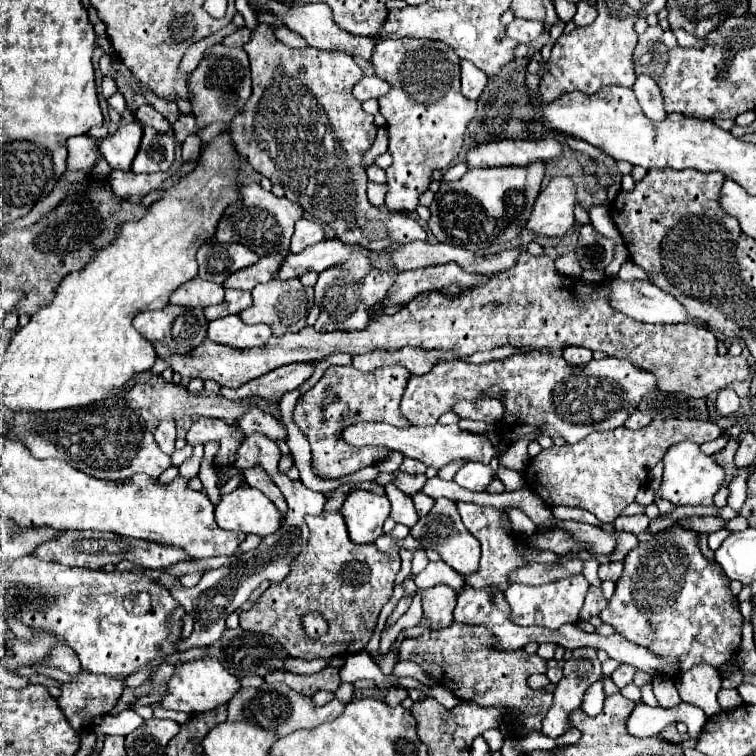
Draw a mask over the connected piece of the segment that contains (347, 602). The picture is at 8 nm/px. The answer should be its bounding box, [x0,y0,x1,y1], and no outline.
[239,512,401,660]

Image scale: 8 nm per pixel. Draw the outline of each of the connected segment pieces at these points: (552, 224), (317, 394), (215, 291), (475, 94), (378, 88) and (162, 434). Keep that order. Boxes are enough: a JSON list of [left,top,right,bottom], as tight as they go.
[[525,178,575,236],[295,366,409,478],[171,278,225,308],[461,60,489,100],[353,76,389,102],[155,420,175,454]]

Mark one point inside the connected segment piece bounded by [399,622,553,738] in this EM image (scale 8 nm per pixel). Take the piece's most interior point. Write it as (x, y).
(462, 658)

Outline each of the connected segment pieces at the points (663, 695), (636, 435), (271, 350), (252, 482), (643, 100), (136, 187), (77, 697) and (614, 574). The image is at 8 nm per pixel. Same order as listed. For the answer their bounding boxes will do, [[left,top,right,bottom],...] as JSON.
[[653,676,679,708],[525,418,721,522],[155,252,751,398],[243,468,287,514],[633,76,667,120],[109,170,171,198],[59,670,123,732],[599,562,623,582]]

